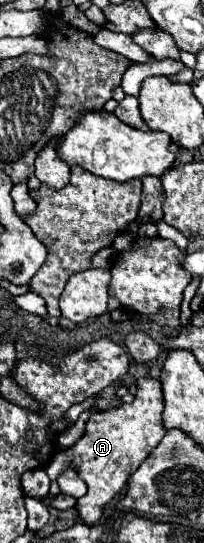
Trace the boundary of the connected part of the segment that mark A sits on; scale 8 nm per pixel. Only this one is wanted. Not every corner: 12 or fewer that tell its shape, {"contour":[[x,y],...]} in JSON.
{"contour":[[138,379],[133,402],[94,412],[86,434],[44,470],[76,466],[82,524],[160,444],[162,386]]}

